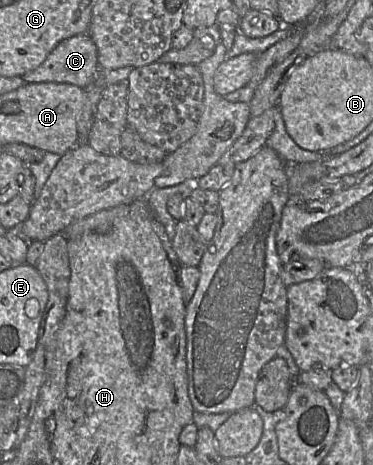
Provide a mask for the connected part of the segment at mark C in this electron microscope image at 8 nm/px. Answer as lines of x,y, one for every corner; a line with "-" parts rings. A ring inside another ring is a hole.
84,33
62,40
39,67
25,73
22,78
27,83
69,83
85,90
92,85
98,71
98,50
96,44
89,33

